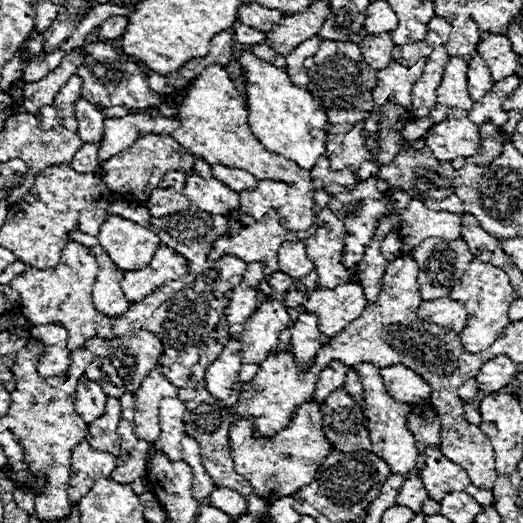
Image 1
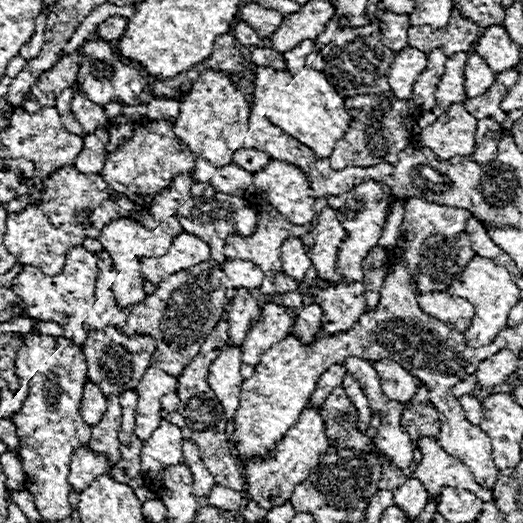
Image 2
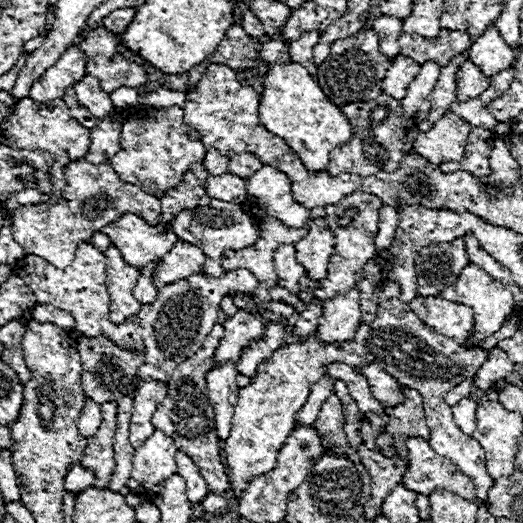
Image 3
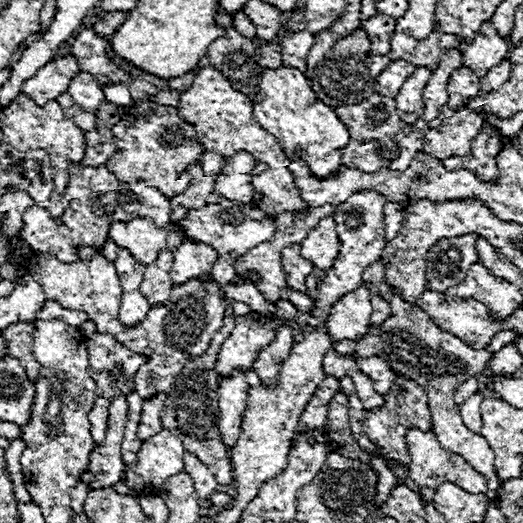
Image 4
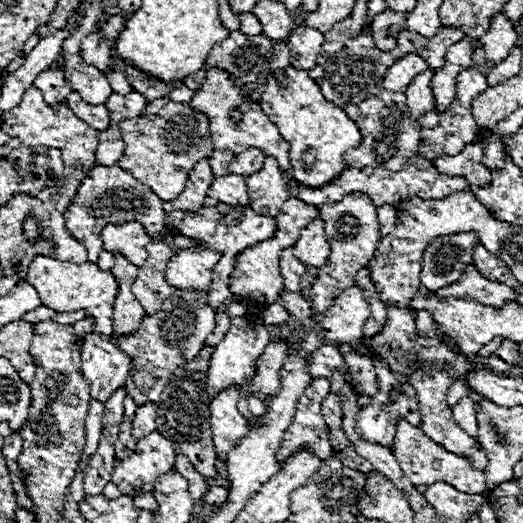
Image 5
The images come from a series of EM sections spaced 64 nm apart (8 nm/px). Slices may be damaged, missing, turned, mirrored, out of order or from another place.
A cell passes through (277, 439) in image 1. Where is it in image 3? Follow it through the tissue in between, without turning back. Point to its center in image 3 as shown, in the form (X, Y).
(266, 500)

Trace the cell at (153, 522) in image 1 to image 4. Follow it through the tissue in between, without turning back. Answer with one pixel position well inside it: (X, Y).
(154, 506)

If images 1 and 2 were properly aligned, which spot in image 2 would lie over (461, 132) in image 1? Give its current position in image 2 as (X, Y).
(460, 131)

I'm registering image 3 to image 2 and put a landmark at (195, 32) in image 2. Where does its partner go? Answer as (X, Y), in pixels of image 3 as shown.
(202, 24)

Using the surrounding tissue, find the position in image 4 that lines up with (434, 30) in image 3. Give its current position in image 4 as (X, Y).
(427, 32)

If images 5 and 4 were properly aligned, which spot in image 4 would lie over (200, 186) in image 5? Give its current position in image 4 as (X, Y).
(207, 184)

